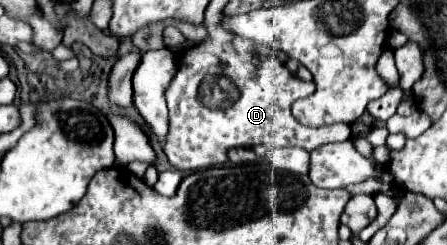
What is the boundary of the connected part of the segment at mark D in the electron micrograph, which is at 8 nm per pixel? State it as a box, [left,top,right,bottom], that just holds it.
[165,24,351,170]

